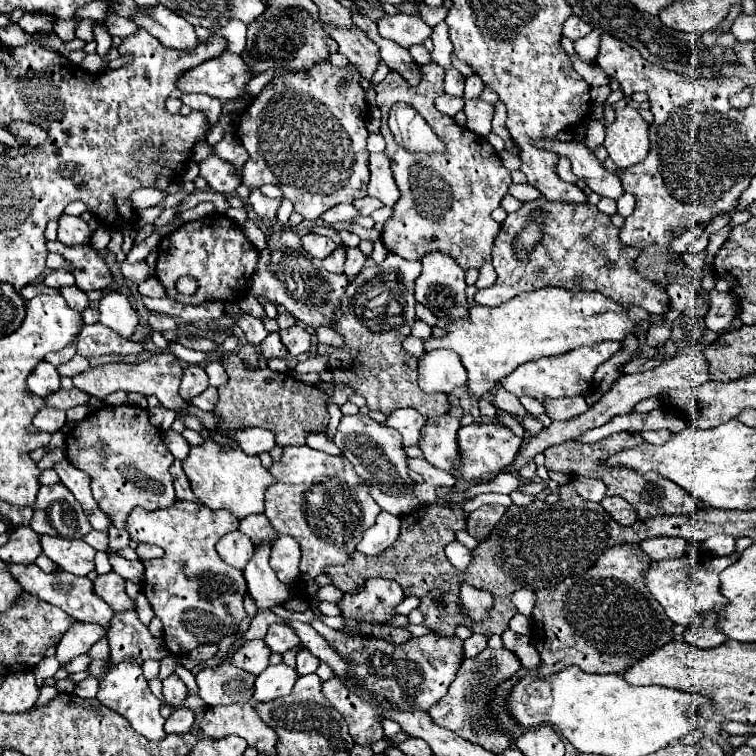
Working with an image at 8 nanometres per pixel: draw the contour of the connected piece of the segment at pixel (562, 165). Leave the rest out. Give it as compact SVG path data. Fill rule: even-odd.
M560 157L556 166L557 175L564 181L576 183L578 178L573 174L571 163L566 157Z

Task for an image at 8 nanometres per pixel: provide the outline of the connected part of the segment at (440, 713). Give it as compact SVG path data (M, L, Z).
M485 649L479 655L465 659L455 675L455 681L449 685L449 691L443 699L439 699L433 707L431 707L431 719L445 729L451 729L453 733L461 735L463 739L477 743L481 747L485 747L487 751L493 751L495 755L501 753L503 749L511 747L509 735L497 731L497 723L489 717L489 697L493 693L493 689L503 683L505 679L509 679L511 675L515 675L519 671L521 663L519 659L509 651L509 649Z

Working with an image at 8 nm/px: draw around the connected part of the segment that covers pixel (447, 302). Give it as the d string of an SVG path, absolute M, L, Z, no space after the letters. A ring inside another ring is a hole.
M427 253L427 257L421 259L421 275L415 279L415 299L423 303L431 313L441 321L447 323L455 317L467 317L467 297L465 297L465 271L457 265L455 259L451 259L447 253Z

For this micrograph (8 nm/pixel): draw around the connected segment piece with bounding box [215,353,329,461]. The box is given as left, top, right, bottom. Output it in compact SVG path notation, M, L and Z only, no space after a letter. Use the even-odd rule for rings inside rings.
M235 353L227 355L221 365L225 367L229 381L219 387L219 401L215 405L215 413L221 415L219 429L233 431L239 427L263 427L275 433L275 449L271 449L271 457L279 461L281 449L285 445L303 445L307 433L325 433L329 423L327 413L327 397L315 385L301 383L285 373L277 373L267 369L249 371L243 367Z

